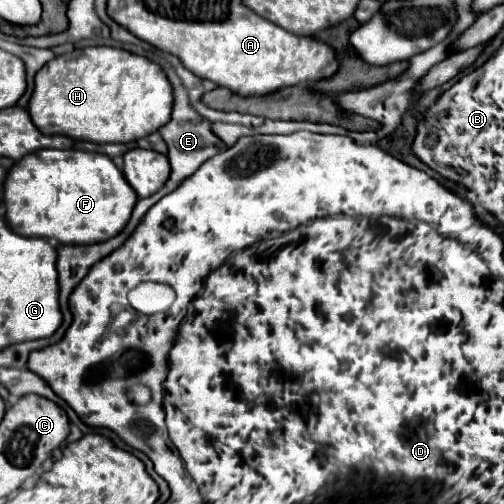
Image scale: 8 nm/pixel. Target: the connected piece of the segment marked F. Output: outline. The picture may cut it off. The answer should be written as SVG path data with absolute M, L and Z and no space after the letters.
M38 150L36 154L28 154L28 158L16 162L16 170L8 174L8 182L4 182L4 202L8 208L6 220L20 236L52 238L60 244L88 244L104 242L120 234L132 216L138 194L104 154L82 150Z

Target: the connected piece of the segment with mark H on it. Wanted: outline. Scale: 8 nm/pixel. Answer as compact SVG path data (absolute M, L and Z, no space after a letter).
M90 46L74 50L50 60L36 74L36 88L28 104L32 122L44 130L44 134L64 134L72 140L88 140L96 144L108 142L134 142L158 132L172 118L174 94L164 70L138 54L130 54L110 46Z

